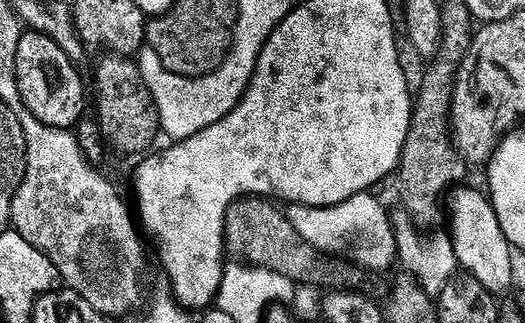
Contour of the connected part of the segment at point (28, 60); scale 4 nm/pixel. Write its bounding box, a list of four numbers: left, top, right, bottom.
[16,31,85,130]

